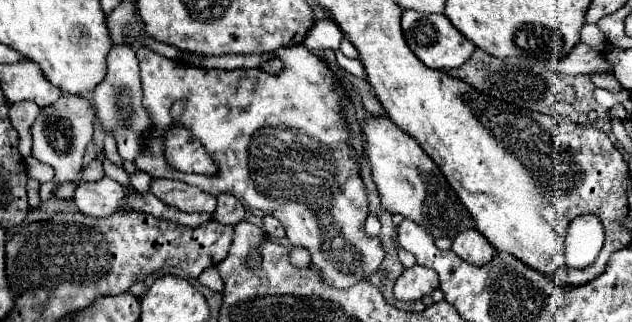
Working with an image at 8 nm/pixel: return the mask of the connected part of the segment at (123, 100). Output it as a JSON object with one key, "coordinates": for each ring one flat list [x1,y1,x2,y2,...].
{"coordinates":[[113,45,111,53,107,57,107,75,93,93,93,105,95,105,97,119,101,121,103,129,115,133,119,155,125,161,135,161,135,157,141,151,143,139,147,137,147,131,151,129,151,121,143,107,139,63,137,63,135,51,129,45]]}

